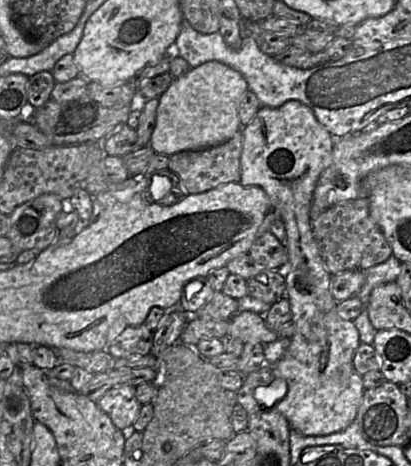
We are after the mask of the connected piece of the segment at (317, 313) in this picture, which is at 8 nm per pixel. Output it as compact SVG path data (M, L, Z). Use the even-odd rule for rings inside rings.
M288 100L279 107L266 107L261 106L256 113L255 117L246 125L241 128L242 130L242 151L240 157L240 183L243 186L259 186L268 195L278 219L280 219L284 226L287 235L286 248L288 252L288 262L285 265L283 272L286 278L286 297L289 300L291 313L292 313L292 323L295 327L295 333L290 340L290 345L285 351L283 357L272 367L273 374L275 378L284 379L287 383L287 394L277 405L275 409L282 414L288 421L290 429L295 429L299 433L305 436L325 436L340 432L347 428L355 419L358 413L359 406L362 402L363 394L365 391L362 376L358 374L353 365L353 357L361 344L359 332L353 321L347 321L340 318L337 314L336 306L337 303L333 298L330 290L330 284L332 276L327 271L324 263L321 259L317 243L314 239L312 229L311 229L311 219L310 219L310 207L312 202L312 196L318 179L320 178L323 170L330 164L331 155L333 150L333 145L335 138L328 132L328 130L319 123L316 116L314 115L312 109L298 100Z

